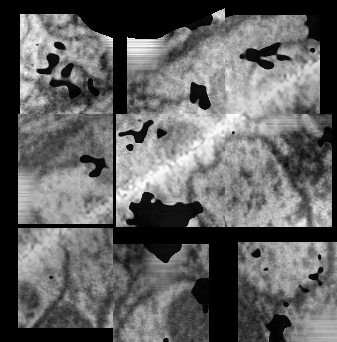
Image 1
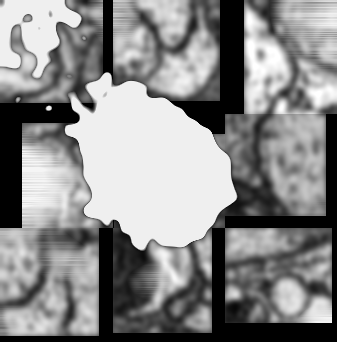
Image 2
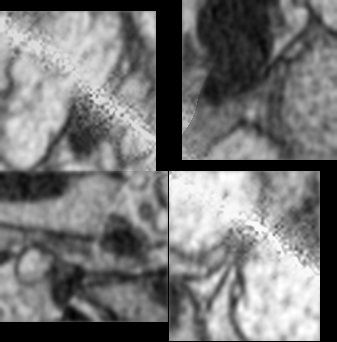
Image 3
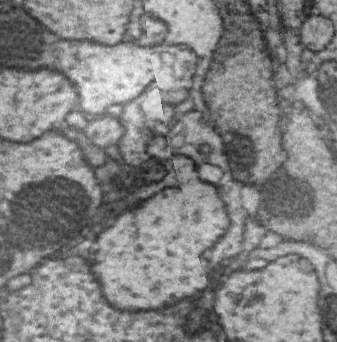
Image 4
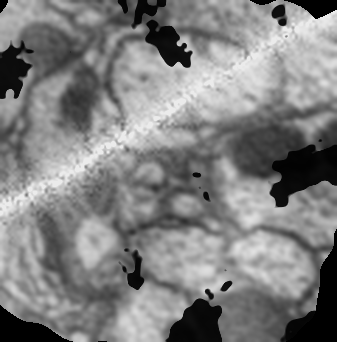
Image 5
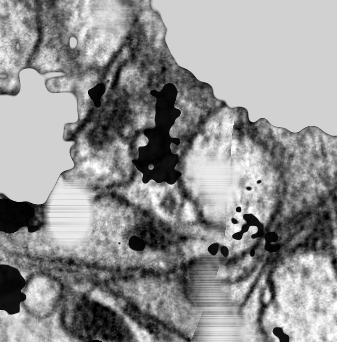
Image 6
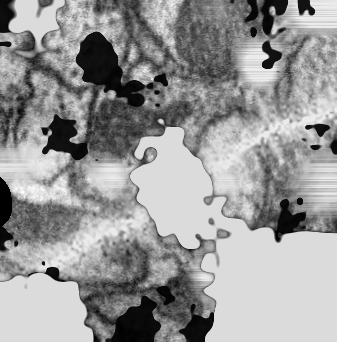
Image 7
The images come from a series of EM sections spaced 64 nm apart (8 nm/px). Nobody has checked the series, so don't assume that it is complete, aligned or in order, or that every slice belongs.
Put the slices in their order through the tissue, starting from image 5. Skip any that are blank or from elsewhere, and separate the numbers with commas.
5, 1, 4, 2, 6, 3, 7

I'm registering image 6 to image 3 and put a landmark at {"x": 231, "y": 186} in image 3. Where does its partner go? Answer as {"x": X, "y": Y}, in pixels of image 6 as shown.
{"x": 245, "y": 177}

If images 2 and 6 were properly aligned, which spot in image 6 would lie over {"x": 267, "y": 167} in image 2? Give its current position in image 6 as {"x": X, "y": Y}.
{"x": 277, "y": 199}

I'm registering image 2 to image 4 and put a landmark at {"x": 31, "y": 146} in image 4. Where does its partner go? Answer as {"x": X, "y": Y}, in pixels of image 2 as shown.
{"x": 182, "y": 253}

